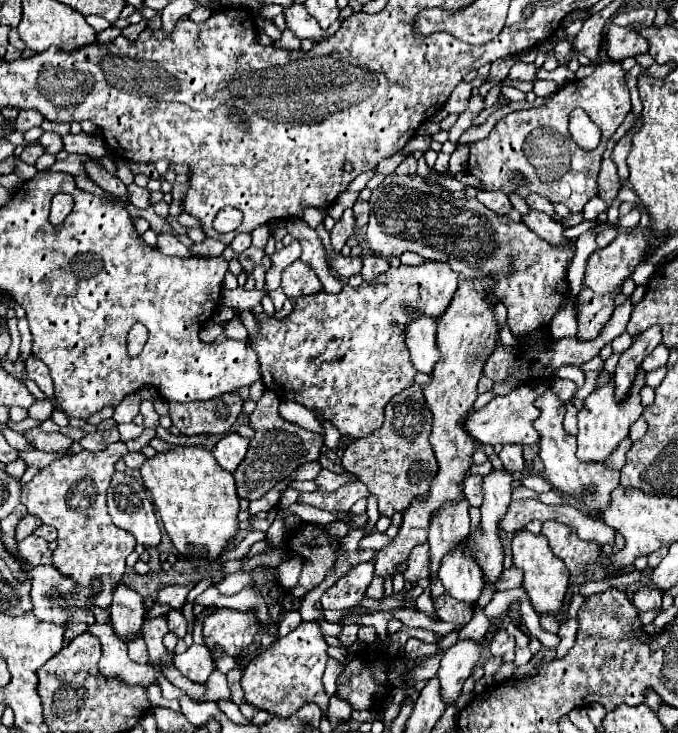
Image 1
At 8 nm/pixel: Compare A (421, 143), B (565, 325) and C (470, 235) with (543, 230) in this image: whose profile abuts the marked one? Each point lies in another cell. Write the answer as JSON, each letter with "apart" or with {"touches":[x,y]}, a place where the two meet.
{"A":"apart","B":"apart","C":{"touches":[540,237]}}

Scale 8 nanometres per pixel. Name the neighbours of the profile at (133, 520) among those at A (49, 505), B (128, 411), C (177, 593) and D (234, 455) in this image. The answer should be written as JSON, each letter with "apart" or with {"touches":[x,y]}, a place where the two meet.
{"A":{"touches":[110,514]},"B":"apart","C":"apart","D":"apart"}

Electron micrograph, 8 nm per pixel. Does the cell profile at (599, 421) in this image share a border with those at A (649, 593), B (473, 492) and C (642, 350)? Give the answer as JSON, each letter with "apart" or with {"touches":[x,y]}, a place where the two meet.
{"A":"apart","B":"apart","C":{"touches":[628,392]}}

